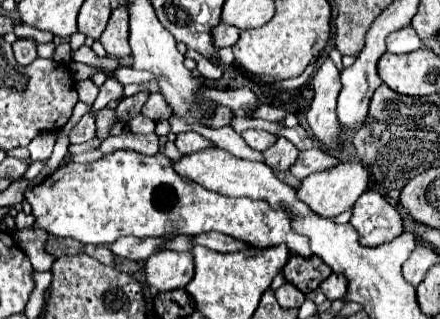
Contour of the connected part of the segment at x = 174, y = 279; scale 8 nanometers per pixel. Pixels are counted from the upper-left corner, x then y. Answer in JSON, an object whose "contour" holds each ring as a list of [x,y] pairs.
{"contour":[[[158,251],[146,261],[146,279],[150,287],[158,291],[184,289],[194,277],[192,253]]]}

